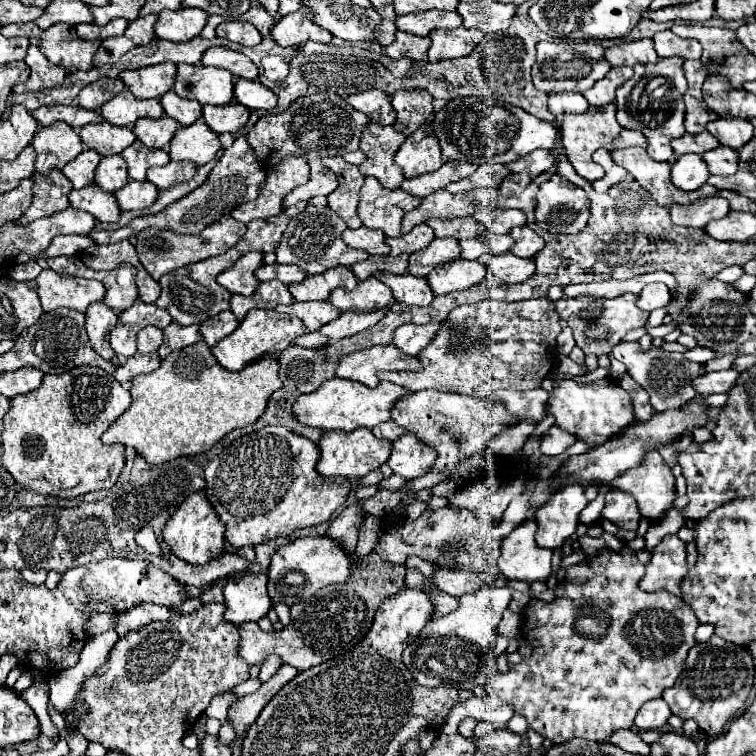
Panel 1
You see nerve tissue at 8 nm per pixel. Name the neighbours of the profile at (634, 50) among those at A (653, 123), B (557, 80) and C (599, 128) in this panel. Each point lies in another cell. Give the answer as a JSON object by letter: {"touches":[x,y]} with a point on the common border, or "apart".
{"A":{"touches":[646,63]},"B":{"touches":[606,59]},"C":"apart"}

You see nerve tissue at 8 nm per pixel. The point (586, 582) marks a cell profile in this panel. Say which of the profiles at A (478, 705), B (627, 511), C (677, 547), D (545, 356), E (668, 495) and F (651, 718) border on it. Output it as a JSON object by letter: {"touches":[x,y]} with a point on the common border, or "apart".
{"A":{"touches":[502,700]},"B":"apart","C":{"touches":[653,591]},"D":"apart","E":"apart","F":{"touches":[642,705]}}

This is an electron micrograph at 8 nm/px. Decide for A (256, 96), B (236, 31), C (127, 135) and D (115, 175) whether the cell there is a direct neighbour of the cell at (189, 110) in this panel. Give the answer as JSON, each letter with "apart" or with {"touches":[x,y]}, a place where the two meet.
{"A":"apart","B":"apart","C":"apart","D":"apart"}

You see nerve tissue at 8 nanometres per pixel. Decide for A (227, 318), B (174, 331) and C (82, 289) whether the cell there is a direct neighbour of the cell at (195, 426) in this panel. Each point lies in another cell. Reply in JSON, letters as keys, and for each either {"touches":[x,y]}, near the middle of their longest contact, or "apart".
{"A":{"touches":[206,343]},"B":{"touches":[182,348]},"C":"apart"}

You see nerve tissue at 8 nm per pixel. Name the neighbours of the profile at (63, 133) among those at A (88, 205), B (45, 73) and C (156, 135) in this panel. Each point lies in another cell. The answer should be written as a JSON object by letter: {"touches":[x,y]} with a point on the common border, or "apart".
{"A":"apart","B":"apart","C":"apart"}

